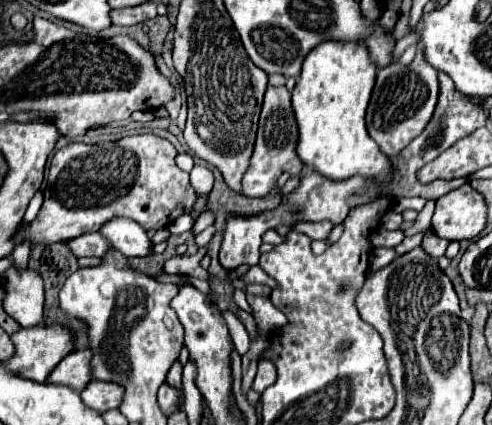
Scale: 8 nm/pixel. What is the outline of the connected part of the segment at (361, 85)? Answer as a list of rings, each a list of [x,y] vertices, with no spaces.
[[[326,41],[314,47],[312,53],[304,59],[300,81],[292,91],[292,109],[298,123],[298,143],[296,153],[306,169],[328,177],[332,181],[346,181],[350,177],[364,177],[366,181],[374,181],[376,187],[388,187],[394,179],[394,165],[392,161],[378,149],[378,145],[368,137],[364,113],[370,101],[370,93],[376,79],[376,65],[370,61],[366,47],[358,43],[340,43],[340,41]]]

